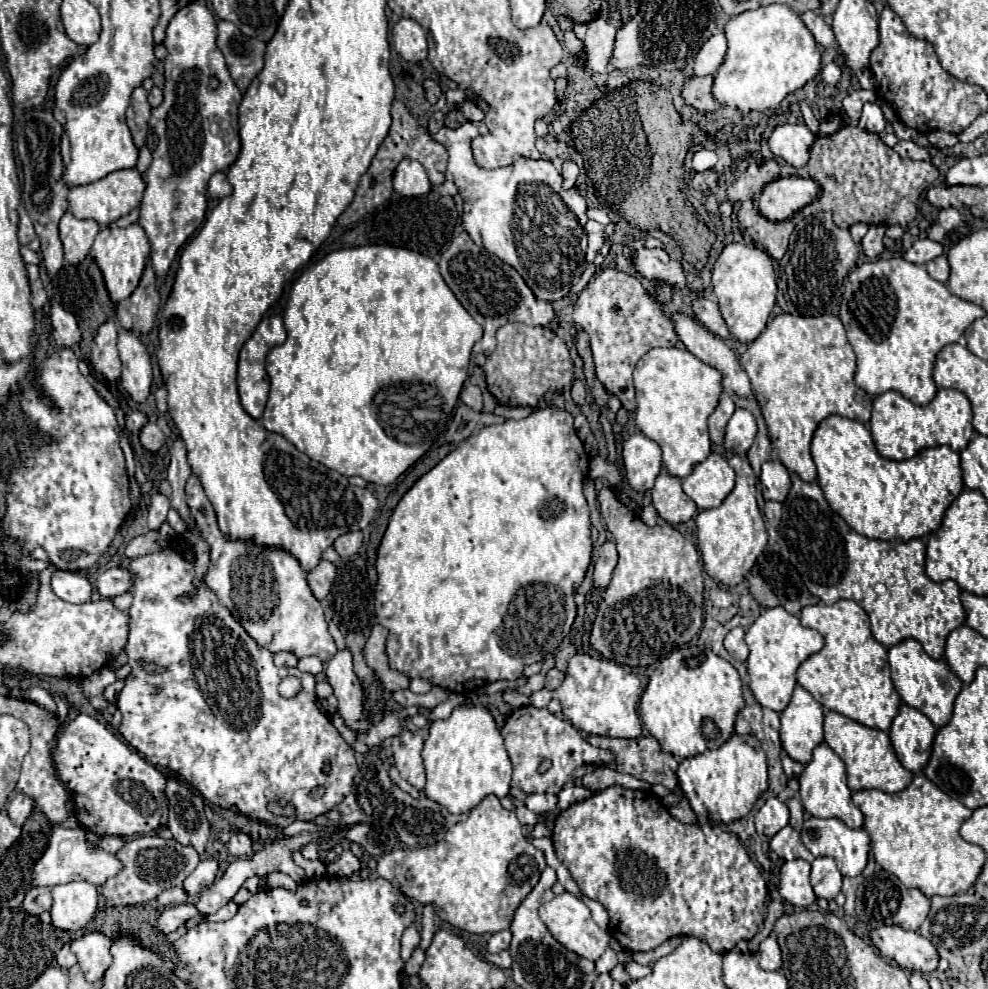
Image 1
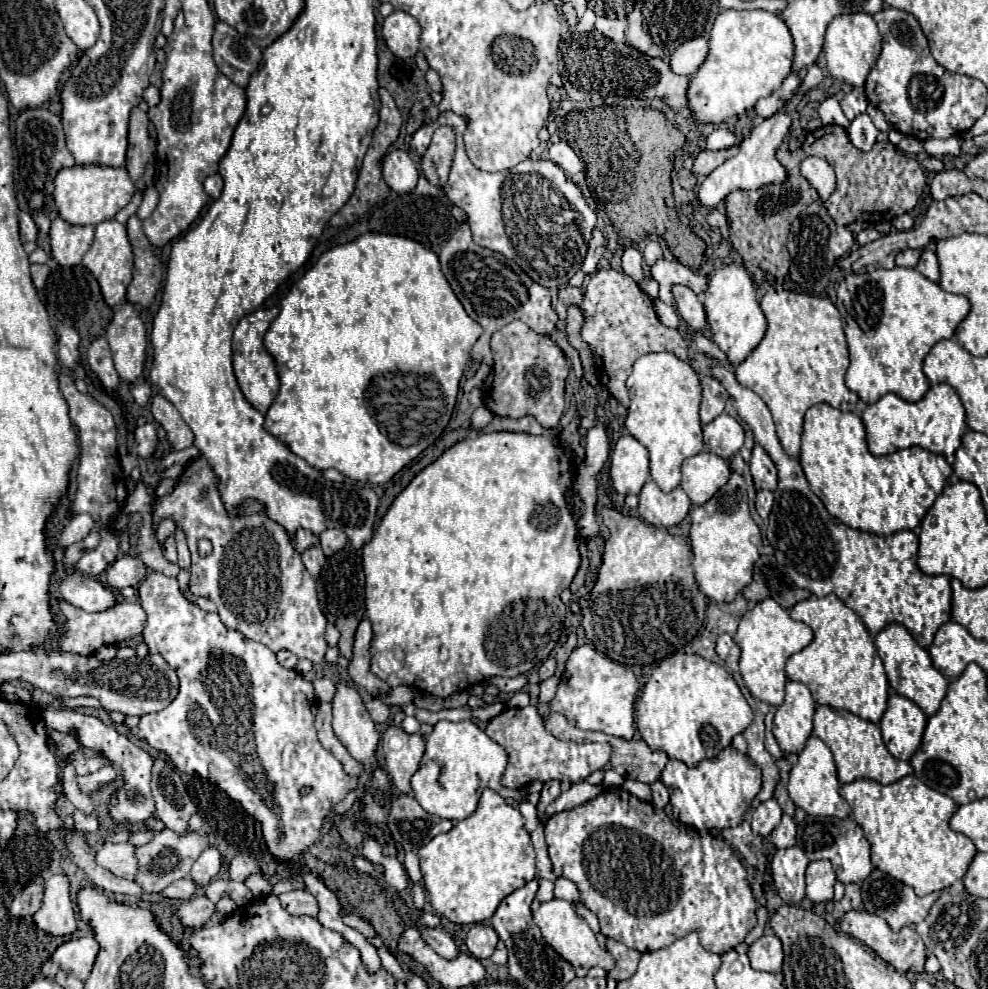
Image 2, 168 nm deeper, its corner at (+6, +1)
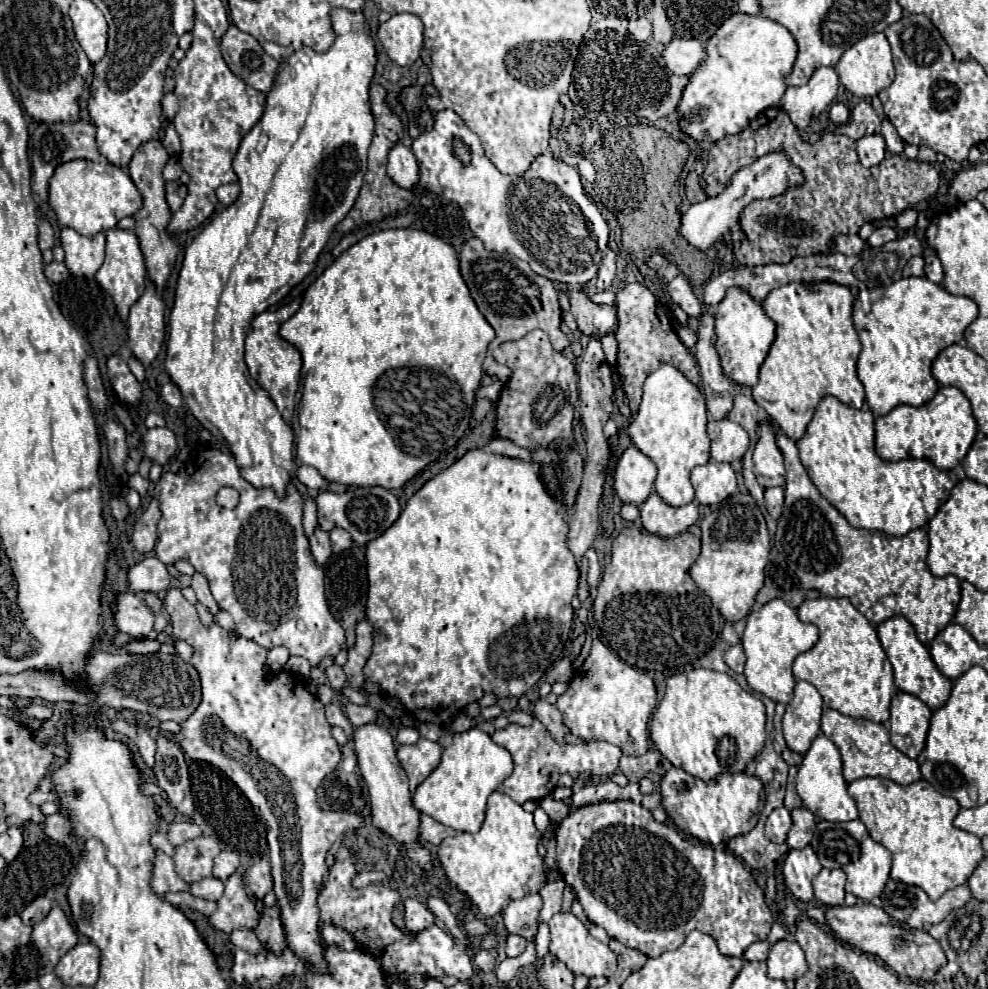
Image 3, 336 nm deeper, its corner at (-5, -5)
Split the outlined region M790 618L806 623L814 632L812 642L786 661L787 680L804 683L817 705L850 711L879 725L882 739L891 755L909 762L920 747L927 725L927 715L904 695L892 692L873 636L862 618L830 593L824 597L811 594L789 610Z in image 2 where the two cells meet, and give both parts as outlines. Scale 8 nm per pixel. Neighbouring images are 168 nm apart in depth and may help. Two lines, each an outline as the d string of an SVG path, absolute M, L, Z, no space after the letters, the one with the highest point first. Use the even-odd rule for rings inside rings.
M830 593L824 597L811 594L789 610L790 618L806 623L814 632L812 642L786 661L787 680L804 683L817 705L850 711L854 715L879 725L892 693L882 659L873 636L862 618Z
M896 692L889 694L887 709L880 720L879 729L891 755L909 762L920 747L926 725L927 715L914 701Z

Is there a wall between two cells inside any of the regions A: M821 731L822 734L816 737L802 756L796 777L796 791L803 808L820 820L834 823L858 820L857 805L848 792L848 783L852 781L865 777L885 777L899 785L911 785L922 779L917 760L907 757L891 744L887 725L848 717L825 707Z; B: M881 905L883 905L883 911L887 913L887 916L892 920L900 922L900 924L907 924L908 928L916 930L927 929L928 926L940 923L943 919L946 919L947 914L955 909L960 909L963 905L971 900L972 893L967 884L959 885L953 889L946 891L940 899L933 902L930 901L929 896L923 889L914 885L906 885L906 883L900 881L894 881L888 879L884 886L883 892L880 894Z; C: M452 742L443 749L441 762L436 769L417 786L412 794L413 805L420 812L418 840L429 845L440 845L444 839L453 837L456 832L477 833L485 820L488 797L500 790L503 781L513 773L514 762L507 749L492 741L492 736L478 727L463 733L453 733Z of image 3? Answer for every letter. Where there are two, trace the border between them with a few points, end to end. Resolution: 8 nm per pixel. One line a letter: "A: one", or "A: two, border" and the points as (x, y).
A: two, border (822, 734), (838, 748), (841, 757), (842, 775), (847, 783)
B: one
C: two, border (420, 814), (423, 812), (429, 814), (456, 831)

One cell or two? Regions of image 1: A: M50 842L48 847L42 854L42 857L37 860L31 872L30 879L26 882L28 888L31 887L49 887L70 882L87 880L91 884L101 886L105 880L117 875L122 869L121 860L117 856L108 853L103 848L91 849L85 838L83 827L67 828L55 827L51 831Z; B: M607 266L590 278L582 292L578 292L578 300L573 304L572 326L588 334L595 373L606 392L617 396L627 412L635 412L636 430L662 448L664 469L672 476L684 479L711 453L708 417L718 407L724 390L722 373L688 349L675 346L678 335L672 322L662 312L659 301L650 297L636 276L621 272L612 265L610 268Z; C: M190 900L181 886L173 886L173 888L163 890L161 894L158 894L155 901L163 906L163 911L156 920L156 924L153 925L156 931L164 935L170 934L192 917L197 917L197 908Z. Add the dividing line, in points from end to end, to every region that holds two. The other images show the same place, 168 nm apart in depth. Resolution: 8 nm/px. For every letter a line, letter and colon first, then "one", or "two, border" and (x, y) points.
A: one
B: two, border (674, 345), (652, 347), (635, 364), (632, 373), (632, 384), (636, 402), (635, 411)
C: two, border (190, 901), (176, 904), (163, 907)

